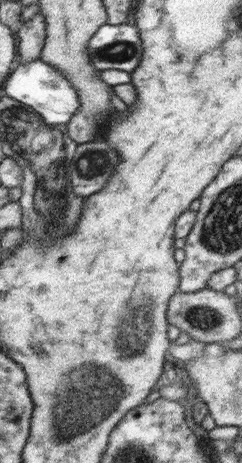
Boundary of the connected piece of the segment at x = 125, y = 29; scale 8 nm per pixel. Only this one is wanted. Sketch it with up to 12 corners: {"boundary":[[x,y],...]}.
{"boundary":[[105,23],[87,52],[96,69],[130,74],[142,49],[134,24]]}

